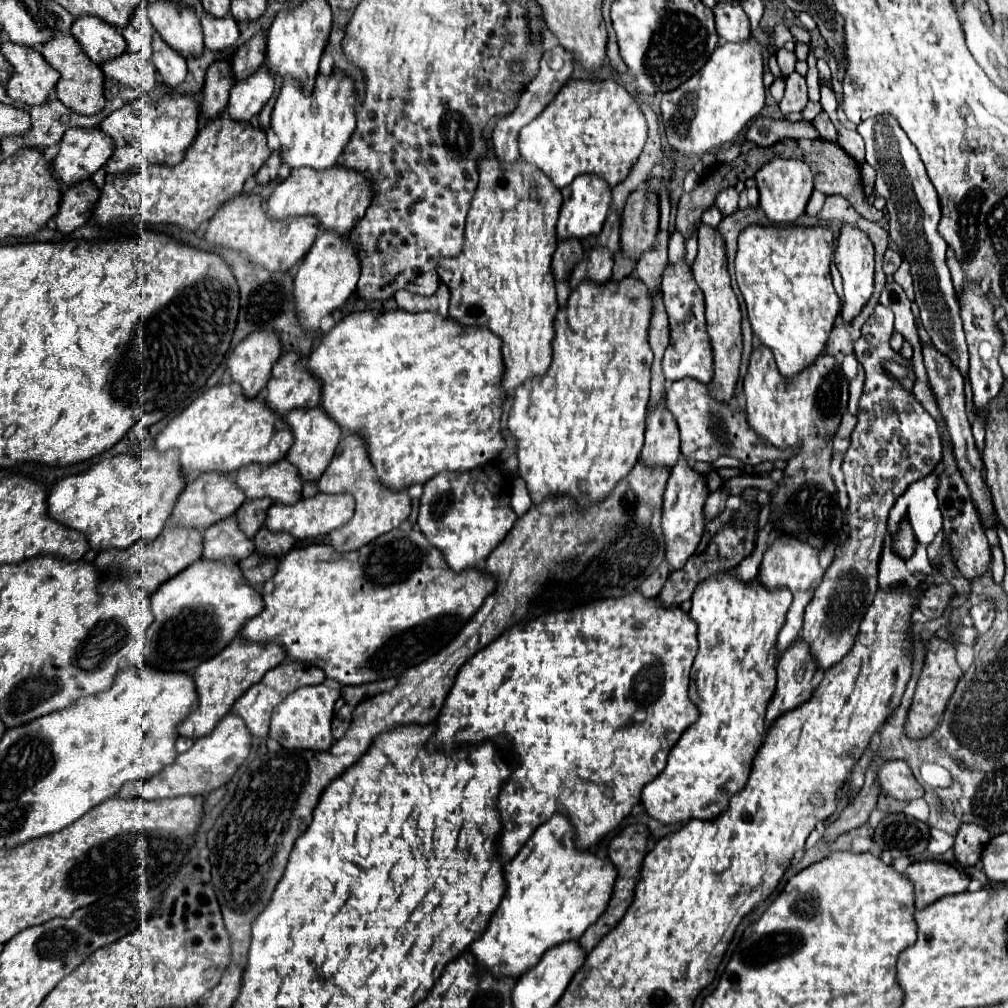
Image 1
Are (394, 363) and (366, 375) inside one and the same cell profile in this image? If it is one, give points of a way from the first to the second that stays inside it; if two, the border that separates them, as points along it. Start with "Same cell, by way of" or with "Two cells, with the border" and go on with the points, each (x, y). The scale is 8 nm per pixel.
Same cell, by way of (380, 364)

